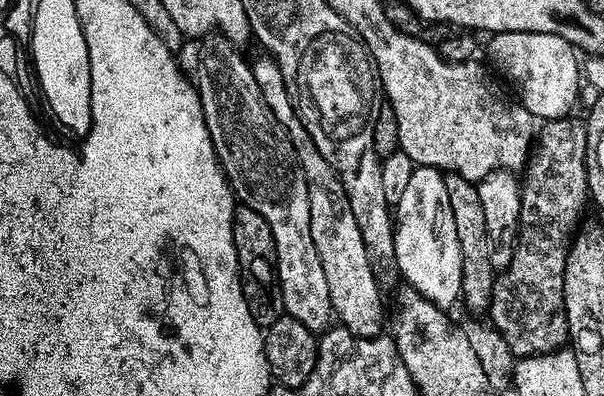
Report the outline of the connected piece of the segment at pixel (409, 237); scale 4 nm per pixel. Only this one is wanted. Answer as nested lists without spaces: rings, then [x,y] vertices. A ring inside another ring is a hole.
[[[418,167],[412,172],[402,199],[394,207],[394,228],[396,231],[396,268],[409,286],[415,289],[425,301],[438,309],[451,310],[451,305],[461,300],[462,255],[458,243],[458,231],[454,231],[454,211],[450,209],[450,195],[446,195],[445,174],[439,169]]]

